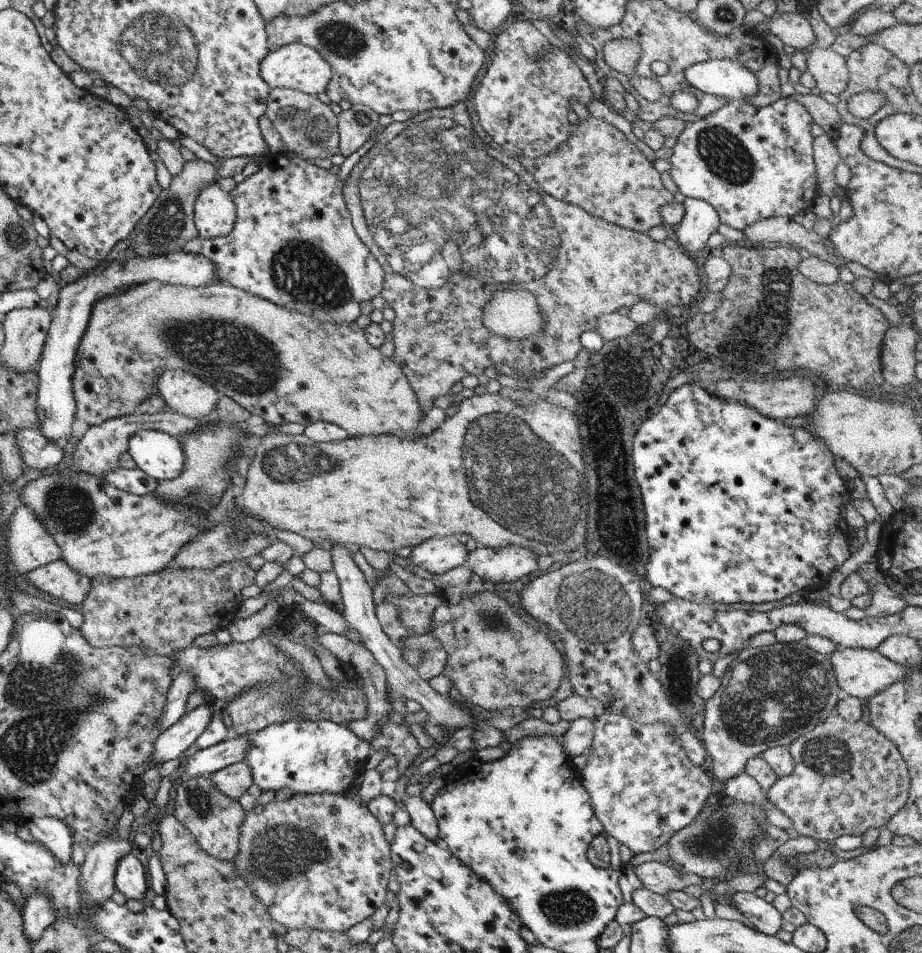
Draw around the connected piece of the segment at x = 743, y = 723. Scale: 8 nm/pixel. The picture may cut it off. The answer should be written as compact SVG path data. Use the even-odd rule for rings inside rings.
M804 641L741 649L735 653L719 682L721 686L717 688L717 692L704 701L704 717L698 735L711 760L709 774L717 786L727 778L744 772L749 758L760 755L769 747L788 747L790 742L813 730L819 722L834 713L834 707L841 695L827 655L807 648Z

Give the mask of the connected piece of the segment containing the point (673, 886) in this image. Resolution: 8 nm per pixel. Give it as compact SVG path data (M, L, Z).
M657 860L645 861L633 867L633 870L641 886L661 896L667 892L681 892L687 886L707 886L699 876L685 871L677 872L673 866Z

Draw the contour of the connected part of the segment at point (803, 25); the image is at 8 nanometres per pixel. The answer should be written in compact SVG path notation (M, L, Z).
M775 12L769 16L766 28L783 44L801 52L815 40L809 21L798 12Z

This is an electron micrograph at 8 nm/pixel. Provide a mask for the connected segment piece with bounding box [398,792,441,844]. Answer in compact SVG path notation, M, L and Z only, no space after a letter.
M405 793L398 802L398 806L404 809L409 815L410 824L429 842L441 843L440 837L437 836L437 822L431 807L427 805L419 796L409 796Z

